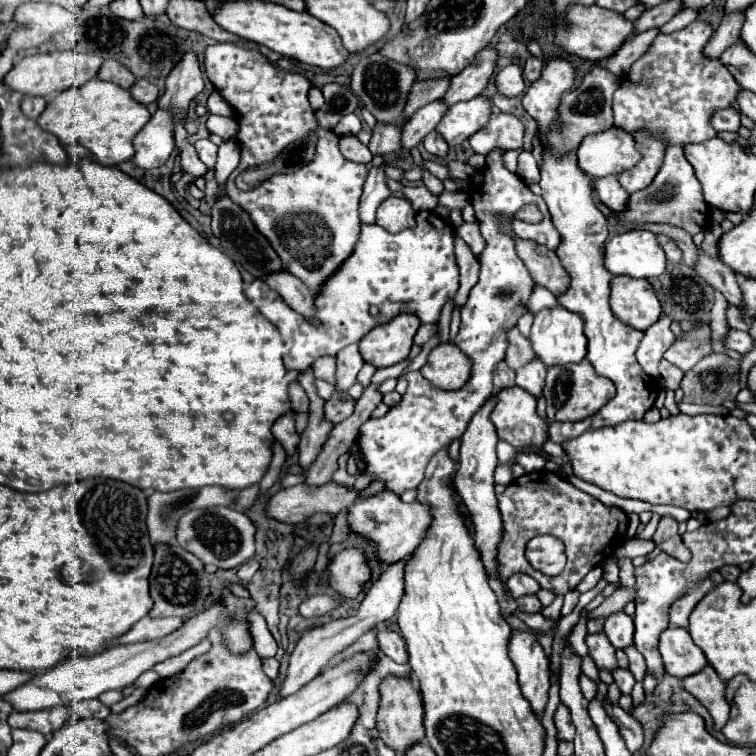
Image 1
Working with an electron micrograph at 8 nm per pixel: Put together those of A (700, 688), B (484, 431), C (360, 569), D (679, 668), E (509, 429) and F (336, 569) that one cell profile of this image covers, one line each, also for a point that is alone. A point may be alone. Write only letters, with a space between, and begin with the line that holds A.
A
B
C F
D
E

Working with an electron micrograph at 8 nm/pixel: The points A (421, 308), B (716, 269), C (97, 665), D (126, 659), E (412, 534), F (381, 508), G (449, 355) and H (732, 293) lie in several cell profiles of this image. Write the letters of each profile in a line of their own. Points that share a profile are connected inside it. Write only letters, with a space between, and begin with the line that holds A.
A
B H
C D
E F
G

